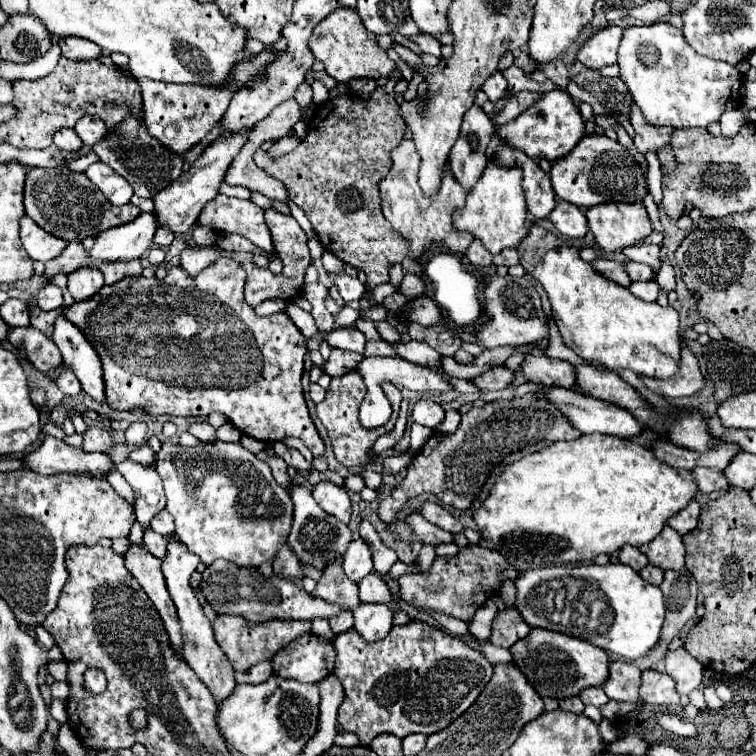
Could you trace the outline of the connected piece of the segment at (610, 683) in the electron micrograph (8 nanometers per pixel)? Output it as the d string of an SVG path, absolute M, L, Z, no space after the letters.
M628 661L610 663L610 675L602 685L604 693L614 701L638 701L640 669Z

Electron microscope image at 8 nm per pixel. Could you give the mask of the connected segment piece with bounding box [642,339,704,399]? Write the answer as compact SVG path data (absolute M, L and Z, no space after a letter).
M682 339L682 359L680 359L678 375L674 375L674 379L666 379L666 381L656 381L656 379L642 379L642 381L650 391L654 391L666 399L694 395L704 389L704 375L698 367L696 357L684 345L684 339Z

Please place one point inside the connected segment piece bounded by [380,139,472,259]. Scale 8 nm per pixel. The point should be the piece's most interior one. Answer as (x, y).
(424, 220)

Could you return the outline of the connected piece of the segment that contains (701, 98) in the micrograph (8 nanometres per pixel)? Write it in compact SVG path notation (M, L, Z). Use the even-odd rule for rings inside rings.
M658 21L652 25L630 27L624 31L622 47L618 51L618 65L620 77L628 85L636 105L642 109L648 123L656 126L669 126L672 128L706 127L712 121L718 121L720 115L730 107L740 103L740 83L742 77L738 69L724 61L714 61L698 55L684 39L682 31L670 23Z

